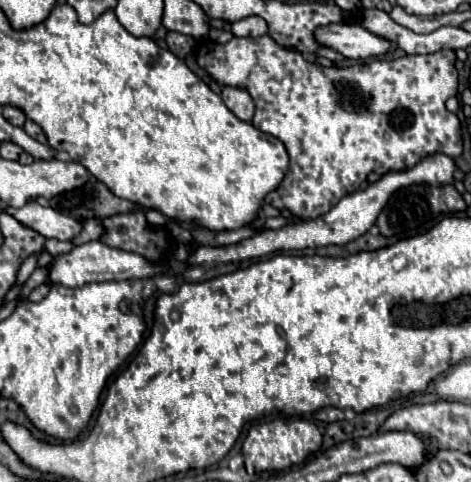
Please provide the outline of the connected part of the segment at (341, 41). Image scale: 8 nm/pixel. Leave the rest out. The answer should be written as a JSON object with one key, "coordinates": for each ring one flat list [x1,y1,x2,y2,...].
{"coordinates":[[357,22,319,26,315,28,313,36,315,36,315,42,343,54,345,58,379,56,391,48,391,44,385,38,373,36]]}

